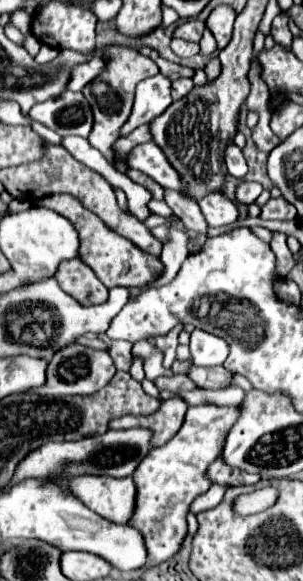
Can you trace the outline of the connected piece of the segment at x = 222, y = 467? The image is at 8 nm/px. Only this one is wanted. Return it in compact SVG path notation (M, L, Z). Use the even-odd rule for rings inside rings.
M222 454L216 458L216 462L212 462L212 466L208 468L208 476L212 482L218 484L228 484L228 486L240 486L240 484L254 484L260 480L258 474L246 474L244 470L234 470L230 466L226 466L226 462L222 462Z

